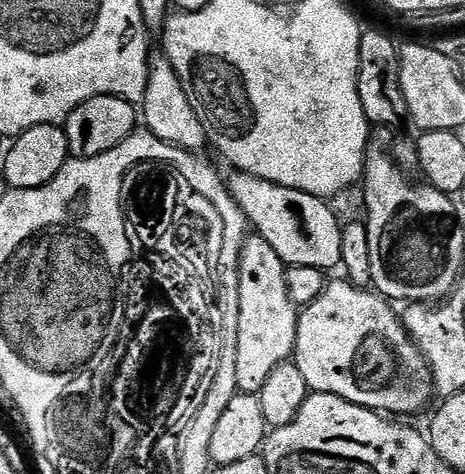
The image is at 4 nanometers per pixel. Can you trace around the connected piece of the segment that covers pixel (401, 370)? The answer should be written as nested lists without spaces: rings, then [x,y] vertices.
[[[340,278],[332,279],[321,298],[299,312],[293,363],[301,370],[311,392],[328,392],[362,408],[372,408],[374,412],[394,414],[399,418],[421,411],[430,402],[431,396],[436,395],[431,367],[405,330],[400,313],[390,307],[394,308],[378,292],[357,288],[350,280]]]

